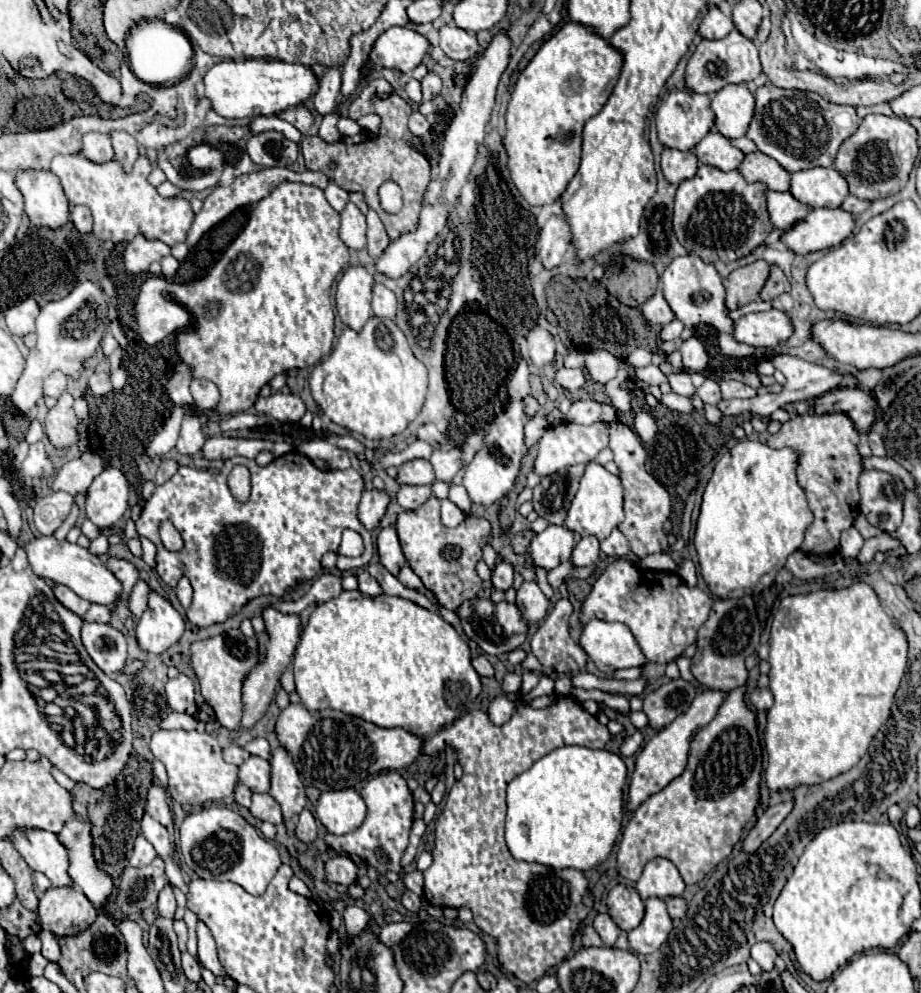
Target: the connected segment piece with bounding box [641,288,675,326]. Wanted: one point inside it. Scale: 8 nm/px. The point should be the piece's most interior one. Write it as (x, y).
(656, 310)

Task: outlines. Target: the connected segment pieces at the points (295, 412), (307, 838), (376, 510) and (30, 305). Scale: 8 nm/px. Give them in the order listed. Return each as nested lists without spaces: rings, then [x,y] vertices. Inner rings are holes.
[[[275,392],[267,398],[257,398],[255,408],[259,414],[271,414],[279,422],[299,422],[305,414],[305,404],[301,396],[291,392]]]
[[[303,810],[299,814],[299,822],[295,826],[295,836],[305,844],[309,844],[317,838],[317,822],[309,810]]]
[[[373,488],[363,492],[361,504],[359,504],[359,520],[367,530],[373,530],[379,526],[389,502],[391,502],[391,496],[387,494],[387,490]]]
[[[27,298],[25,302],[9,308],[5,312],[5,320],[7,320],[11,334],[25,336],[25,334],[33,332],[37,314],[39,314],[39,306],[37,306],[37,302],[33,302],[33,298]]]

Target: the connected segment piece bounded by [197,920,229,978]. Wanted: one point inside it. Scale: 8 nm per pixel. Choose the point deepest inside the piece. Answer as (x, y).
(206, 950)

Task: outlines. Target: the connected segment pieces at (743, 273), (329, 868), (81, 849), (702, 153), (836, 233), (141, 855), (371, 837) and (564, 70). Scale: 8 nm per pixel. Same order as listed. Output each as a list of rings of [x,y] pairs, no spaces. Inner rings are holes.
[[[755,260],[753,264],[733,270],[723,280],[723,286],[727,290],[725,306],[729,310],[737,310],[739,306],[753,302],[759,296],[759,290],[763,288],[767,276],[769,276],[769,264],[765,260]]]
[[[333,856],[325,862],[325,876],[327,876],[327,882],[349,886],[355,882],[357,866],[349,856]]]
[[[81,820],[65,824],[63,832],[59,834],[59,840],[69,848],[69,858],[71,858],[69,876],[73,878],[75,886],[85,892],[85,896],[93,902],[93,906],[101,908],[111,894],[113,880],[95,866],[91,852],[89,824]]]
[[[709,132],[697,146],[695,154],[699,162],[715,166],[719,170],[737,170],[745,158],[745,154],[731,144],[729,138],[725,138],[719,132]]]
[[[819,208],[811,210],[809,216],[797,222],[783,234],[783,242],[795,254],[807,254],[839,246],[855,228],[855,216],[847,210]]]
[[[137,836],[135,848],[133,848],[133,856],[129,858],[131,866],[147,866],[149,862],[153,862],[153,858],[157,856],[155,848],[145,840],[145,836]]]
[[[385,772],[375,778],[371,778],[363,788],[363,800],[367,804],[367,818],[365,822],[351,834],[335,836],[327,834],[325,842],[335,852],[345,854],[357,854],[365,864],[373,866],[379,874],[385,874],[387,870],[401,872],[401,856],[409,846],[409,830],[413,824],[413,796],[407,788],[405,778],[399,772]],[[377,852],[385,852],[389,856],[389,864],[381,864],[377,860]]]
[[[567,22],[557,34],[553,34],[533,56],[527,68],[519,74],[515,92],[507,104],[505,122],[507,130],[503,146],[507,152],[507,168],[519,194],[529,206],[543,206],[561,200],[565,186],[573,180],[581,160],[581,132],[583,124],[595,116],[607,102],[621,72],[621,54],[609,46],[599,34],[581,24]]]

